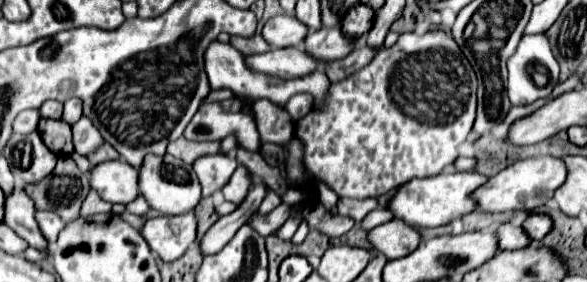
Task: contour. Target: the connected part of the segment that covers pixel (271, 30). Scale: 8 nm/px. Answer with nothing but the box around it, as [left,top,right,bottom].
[262,16,308,48]

